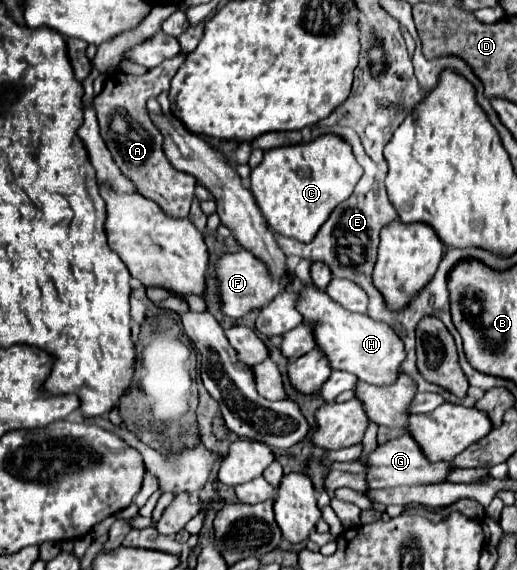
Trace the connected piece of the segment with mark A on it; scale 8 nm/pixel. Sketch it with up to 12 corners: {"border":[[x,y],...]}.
{"border":[[187,52],[143,76],[109,74],[95,96],[121,174],[167,216],[189,214],[195,178],[165,158],[145,102]]}

